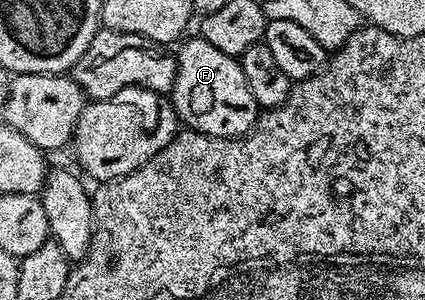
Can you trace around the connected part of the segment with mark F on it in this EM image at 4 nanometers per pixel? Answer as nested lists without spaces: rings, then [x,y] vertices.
[[[193,36],[193,40],[185,39],[179,45],[180,52],[175,53],[176,77],[172,83],[170,99],[179,123],[185,129],[207,136],[247,136],[256,125],[258,109],[254,94],[250,94],[250,86],[246,86],[246,74],[242,74],[239,59],[222,54],[218,46],[210,46],[210,42],[206,42],[203,36]]]

